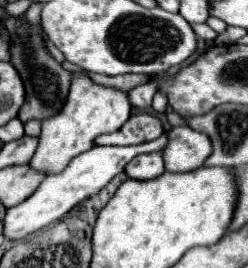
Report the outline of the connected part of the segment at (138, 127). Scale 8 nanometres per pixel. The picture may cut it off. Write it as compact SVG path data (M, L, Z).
M138 112L130 116L116 134L100 134L96 138L96 144L104 146L130 146L130 144L140 144L158 138L164 132L162 122L156 114L150 112Z

